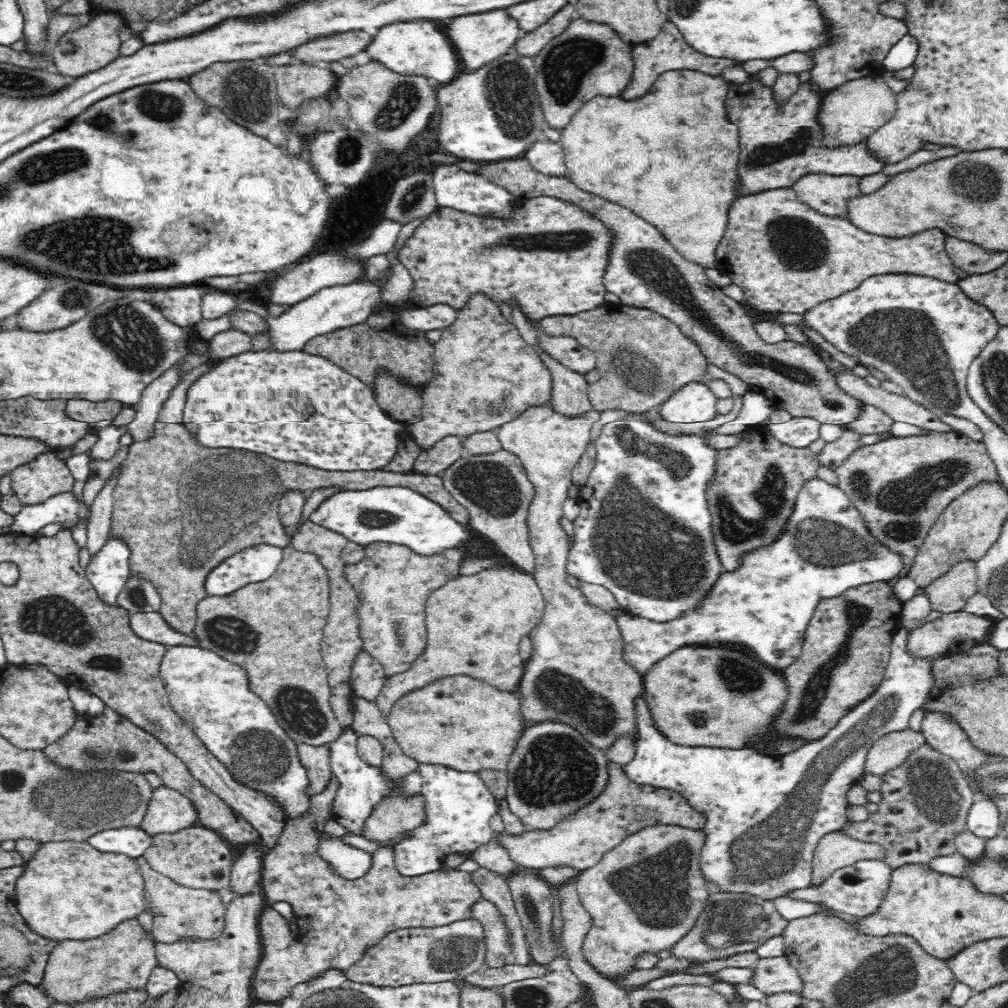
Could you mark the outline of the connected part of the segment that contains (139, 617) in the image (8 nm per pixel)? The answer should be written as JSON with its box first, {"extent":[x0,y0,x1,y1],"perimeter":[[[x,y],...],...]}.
{"extent":[129,612,198,646],"perimeter":[[[139,612],[129,614],[130,627],[132,631],[143,640],[158,642],[160,645],[171,646],[197,646],[198,638],[192,635],[178,632],[166,621],[159,612]]]}

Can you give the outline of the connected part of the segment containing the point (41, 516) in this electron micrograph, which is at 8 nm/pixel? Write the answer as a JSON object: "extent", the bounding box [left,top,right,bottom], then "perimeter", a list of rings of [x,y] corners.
{"extent":[11,490,92,536],"perimeter":[[[71,490],[70,493],[54,496],[40,505],[24,505],[22,510],[14,515],[11,530],[35,536],[40,528],[54,522],[62,523],[64,528],[72,528],[82,520],[87,524],[92,506],[90,509],[85,508],[83,501],[84,496],[77,502]]]}

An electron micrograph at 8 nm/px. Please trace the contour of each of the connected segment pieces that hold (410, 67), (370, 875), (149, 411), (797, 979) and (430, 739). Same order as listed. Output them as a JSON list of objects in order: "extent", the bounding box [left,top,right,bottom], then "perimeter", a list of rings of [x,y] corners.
[{"extent":[364,19,460,84],"perimeter":[[[422,19],[412,22],[398,22],[377,30],[364,52],[371,60],[381,62],[392,72],[404,76],[422,75],[424,78],[434,78],[436,82],[448,84],[456,78],[460,68],[459,57],[451,45],[447,35],[430,20]]]},{"extent":[252,774,483,1003],"perimeter":[[[334,774],[324,790],[312,795],[309,800],[309,811],[299,817],[288,818],[278,844],[266,851],[263,859],[263,872],[260,888],[270,904],[287,902],[296,915],[298,940],[292,944],[264,944],[252,987],[258,1002],[277,1003],[286,998],[298,984],[310,982],[324,974],[326,970],[346,971],[356,964],[365,950],[375,945],[386,934],[403,928],[432,928],[448,926],[459,920],[470,919],[471,909],[483,896],[470,873],[456,869],[448,872],[437,871],[418,877],[404,877],[396,870],[394,846],[378,849],[373,853],[373,866],[370,871],[356,881],[346,880],[332,870],[331,866],[318,855],[318,836],[320,825],[332,817],[334,798],[338,790],[338,779]]]},{"extent":[128,366,181,442],"perimeter":[[[172,366],[144,390],[140,403],[135,406],[134,421],[130,422],[128,429],[133,442],[144,442],[154,437],[159,410],[181,381],[180,371],[181,366]]]},{"extent":[749,956,803,996],"perimeter":[[[785,956],[760,958],[754,970],[755,978],[749,984],[764,992],[765,996],[780,992],[802,993],[803,981],[797,967],[792,966]]]},{"extent":[386,676,525,772],"perimeter":[[[446,676],[399,698],[386,718],[402,751],[418,763],[478,772],[507,770],[525,729],[518,697],[471,676]]]}]

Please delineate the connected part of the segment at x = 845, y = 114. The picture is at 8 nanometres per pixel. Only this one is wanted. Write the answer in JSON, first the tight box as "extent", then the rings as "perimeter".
{"extent":[818,77,897,147],"perimeter":[[[878,77],[858,78],[850,80],[838,88],[823,93],[818,123],[822,125],[822,145],[837,147],[838,145],[853,145],[874,134],[891,118],[897,109],[897,94]]]}

